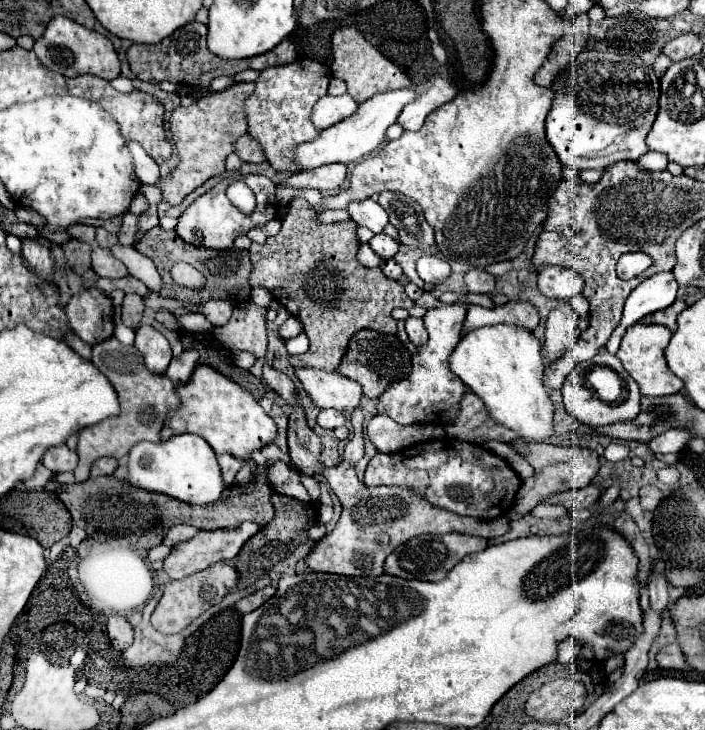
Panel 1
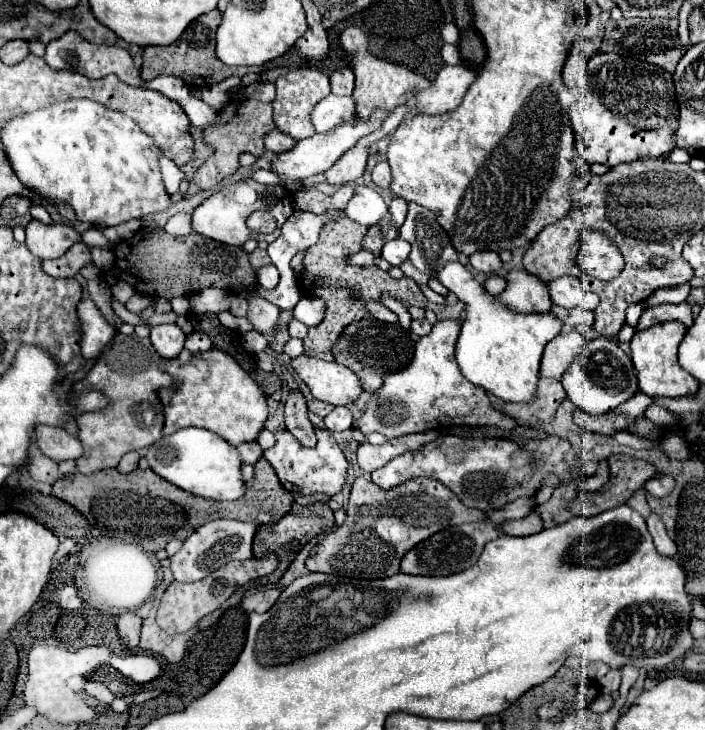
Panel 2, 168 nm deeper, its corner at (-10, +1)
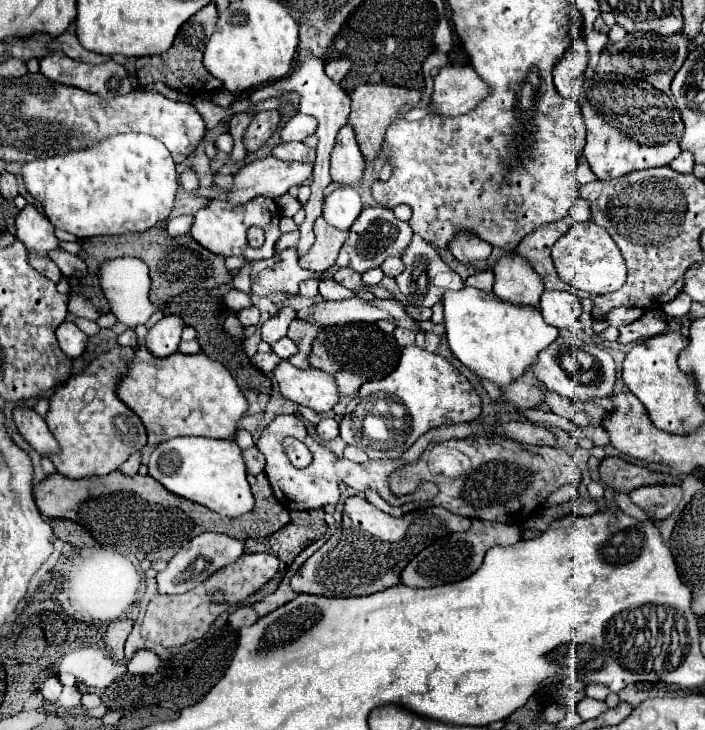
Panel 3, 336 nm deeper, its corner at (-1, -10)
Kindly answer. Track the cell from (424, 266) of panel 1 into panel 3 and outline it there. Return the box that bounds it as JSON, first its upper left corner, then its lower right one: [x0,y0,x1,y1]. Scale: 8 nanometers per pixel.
[445,287,559,387]

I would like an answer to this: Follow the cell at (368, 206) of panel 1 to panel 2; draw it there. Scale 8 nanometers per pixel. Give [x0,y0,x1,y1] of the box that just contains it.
[344,186,388,226]

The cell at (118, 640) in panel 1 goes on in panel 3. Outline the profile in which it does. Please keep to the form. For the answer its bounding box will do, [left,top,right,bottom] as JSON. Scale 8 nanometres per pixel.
[105,619,133,659]

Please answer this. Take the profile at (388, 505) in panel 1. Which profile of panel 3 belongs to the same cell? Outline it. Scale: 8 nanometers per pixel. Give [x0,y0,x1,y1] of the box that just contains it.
[291,497,471,597]

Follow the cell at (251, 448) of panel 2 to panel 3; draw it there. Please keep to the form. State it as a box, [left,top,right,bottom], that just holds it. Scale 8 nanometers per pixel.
[243,447,265,475]

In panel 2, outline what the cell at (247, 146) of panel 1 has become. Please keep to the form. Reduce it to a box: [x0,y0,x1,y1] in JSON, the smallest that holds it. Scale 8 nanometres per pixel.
[264,130,296,154]

